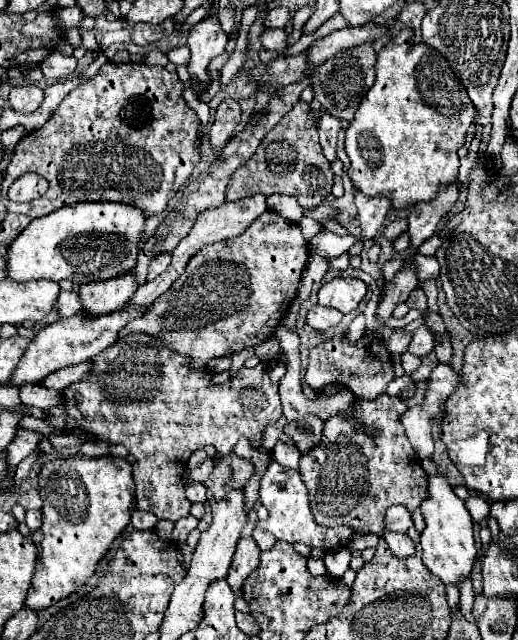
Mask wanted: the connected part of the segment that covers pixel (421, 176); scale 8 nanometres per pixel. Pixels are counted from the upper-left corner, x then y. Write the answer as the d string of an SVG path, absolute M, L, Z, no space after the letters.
M402 27L380 51L376 61L376 83L360 101L360 107L346 127L346 155L350 159L348 175L364 195L388 195L394 209L404 209L418 201L430 201L440 185L458 177L458 147L464 143L468 127L474 123L476 109L464 91L464 85L450 69L448 61L426 43L412 41L412 27Z

